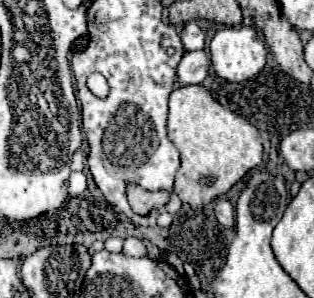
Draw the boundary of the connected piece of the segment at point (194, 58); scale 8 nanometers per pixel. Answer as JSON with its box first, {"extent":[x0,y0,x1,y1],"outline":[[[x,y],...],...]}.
{"extent":[175,50,209,86],"outline":[[[203,50],[185,52],[177,70],[175,70],[175,76],[177,76],[177,82],[181,86],[201,84],[207,76],[207,70],[209,70],[209,58]]]}

